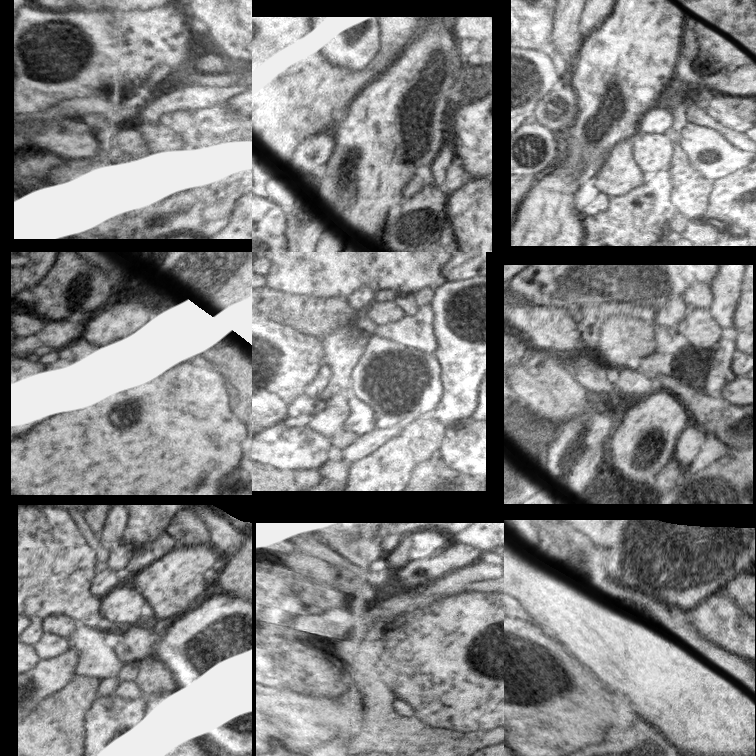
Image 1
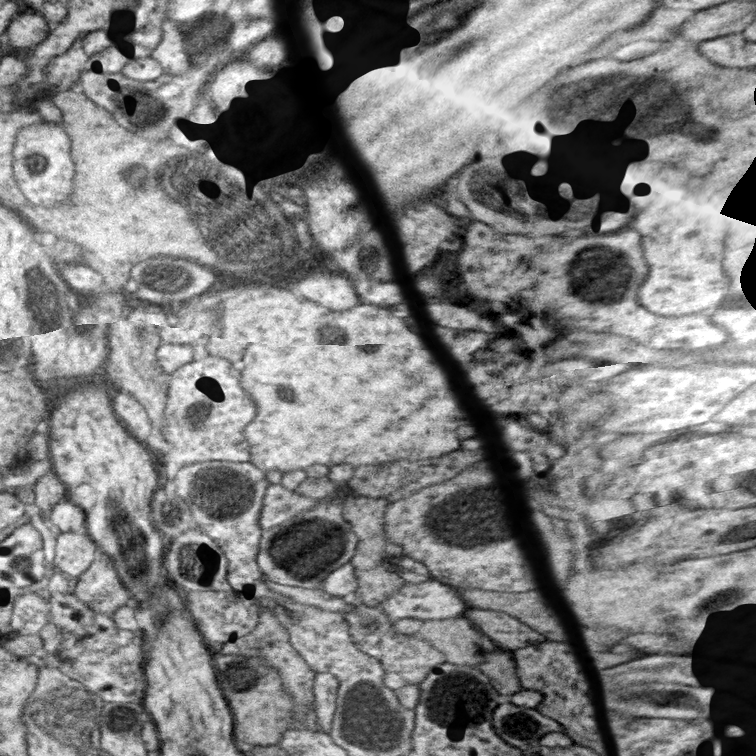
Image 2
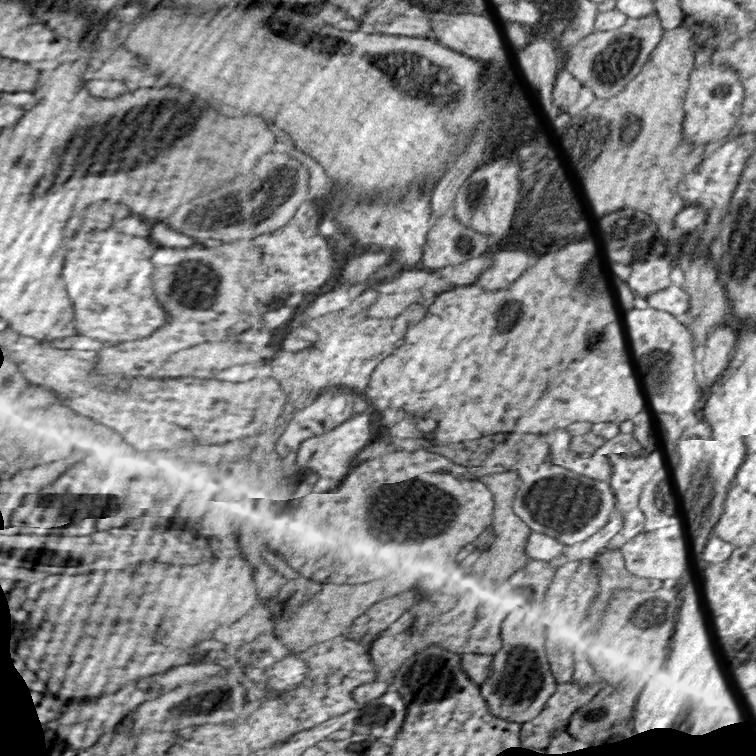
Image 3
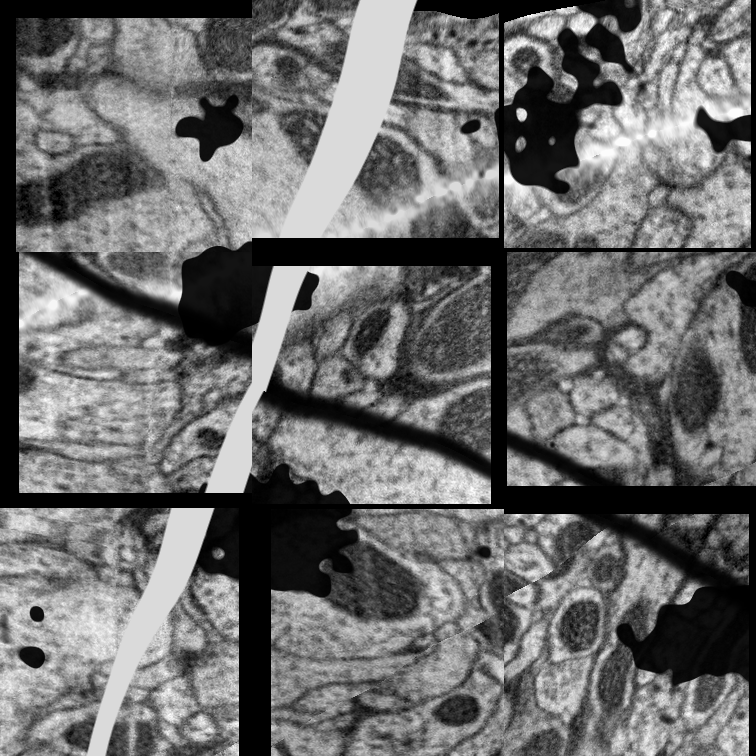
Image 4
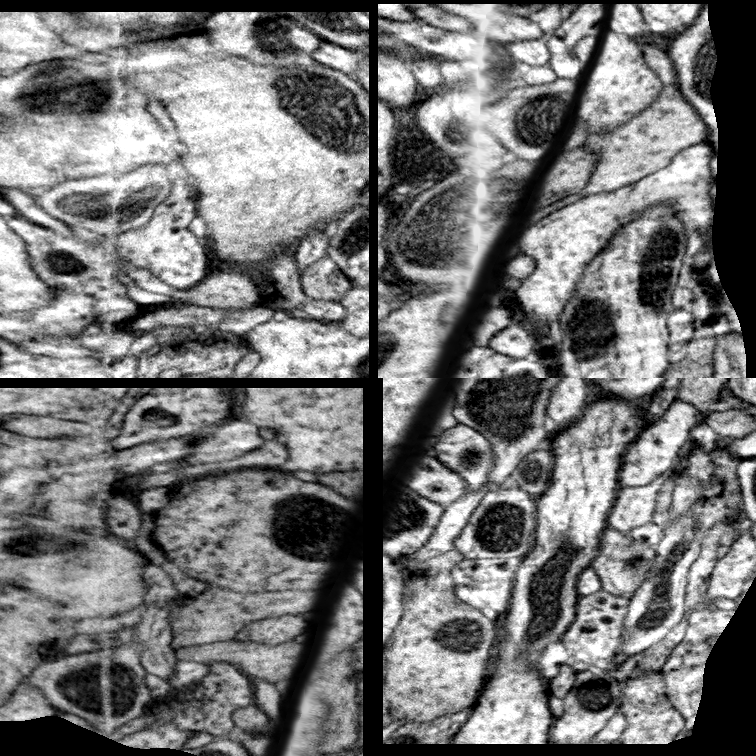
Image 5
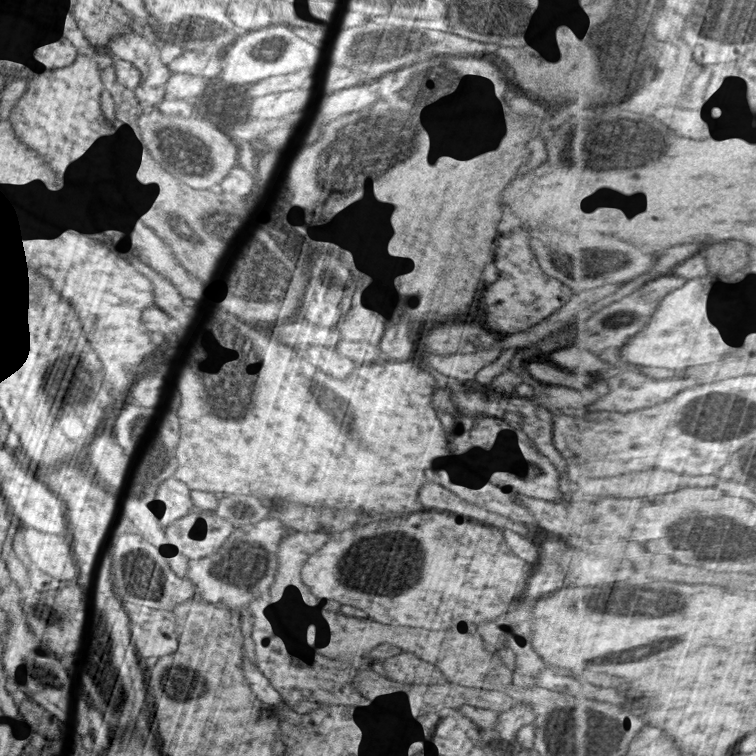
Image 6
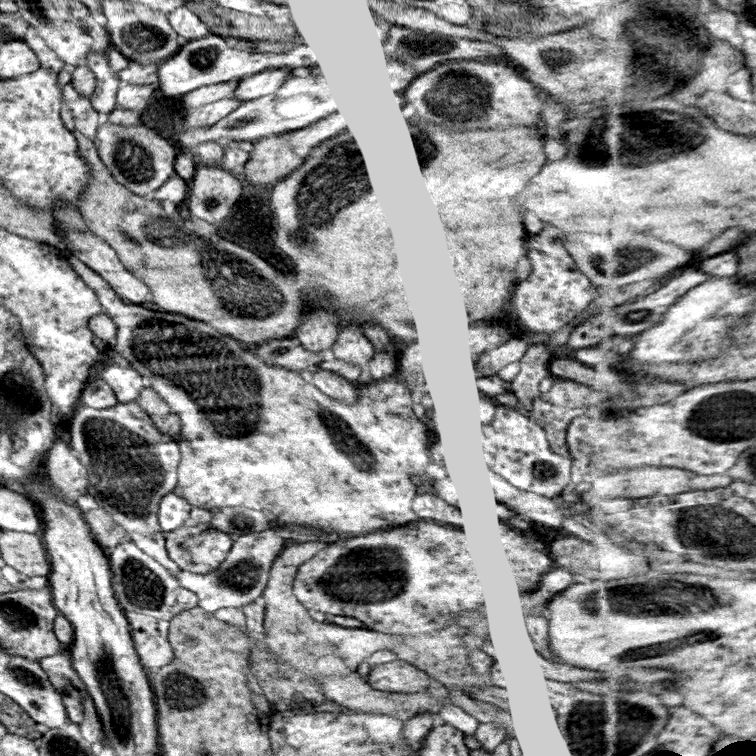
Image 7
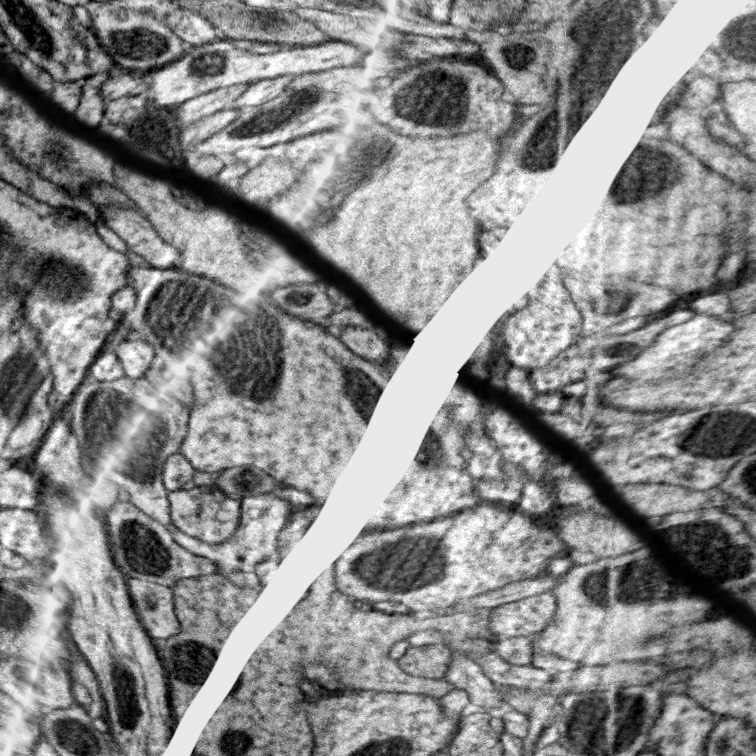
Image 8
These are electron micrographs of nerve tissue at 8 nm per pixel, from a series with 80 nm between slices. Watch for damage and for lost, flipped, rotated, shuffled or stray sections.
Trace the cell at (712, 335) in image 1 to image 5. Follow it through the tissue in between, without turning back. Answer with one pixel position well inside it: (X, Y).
(509, 28)

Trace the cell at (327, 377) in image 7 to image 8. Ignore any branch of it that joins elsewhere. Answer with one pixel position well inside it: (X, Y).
(363, 342)

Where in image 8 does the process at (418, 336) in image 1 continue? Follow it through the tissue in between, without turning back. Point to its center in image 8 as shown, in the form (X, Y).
(205, 513)

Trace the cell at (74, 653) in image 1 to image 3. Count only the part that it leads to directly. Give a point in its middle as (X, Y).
(606, 61)

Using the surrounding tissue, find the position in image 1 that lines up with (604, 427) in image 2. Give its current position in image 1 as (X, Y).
(335, 544)

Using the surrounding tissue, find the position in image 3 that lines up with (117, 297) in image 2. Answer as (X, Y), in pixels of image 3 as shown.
(670, 237)

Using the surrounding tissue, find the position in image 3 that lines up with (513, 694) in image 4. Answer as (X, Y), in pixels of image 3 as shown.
(603, 564)

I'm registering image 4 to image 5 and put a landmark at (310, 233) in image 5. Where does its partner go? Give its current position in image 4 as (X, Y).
(328, 339)

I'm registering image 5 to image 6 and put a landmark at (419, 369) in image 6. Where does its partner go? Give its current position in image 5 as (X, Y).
(273, 328)

